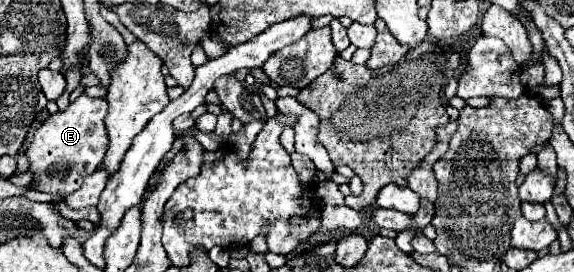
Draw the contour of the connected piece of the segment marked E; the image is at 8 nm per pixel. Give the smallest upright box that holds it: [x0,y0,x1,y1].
[25,65,109,195]

